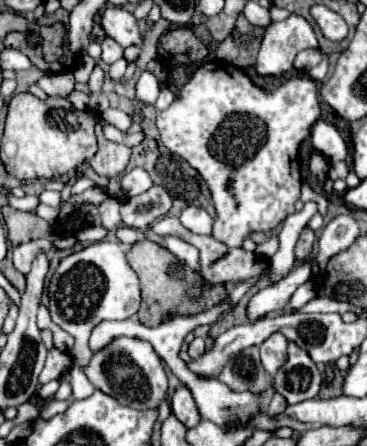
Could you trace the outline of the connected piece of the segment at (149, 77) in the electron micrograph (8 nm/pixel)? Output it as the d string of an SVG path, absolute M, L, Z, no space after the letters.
M143 72L135 84L135 98L143 104L153 104L159 96L161 88L151 72Z

